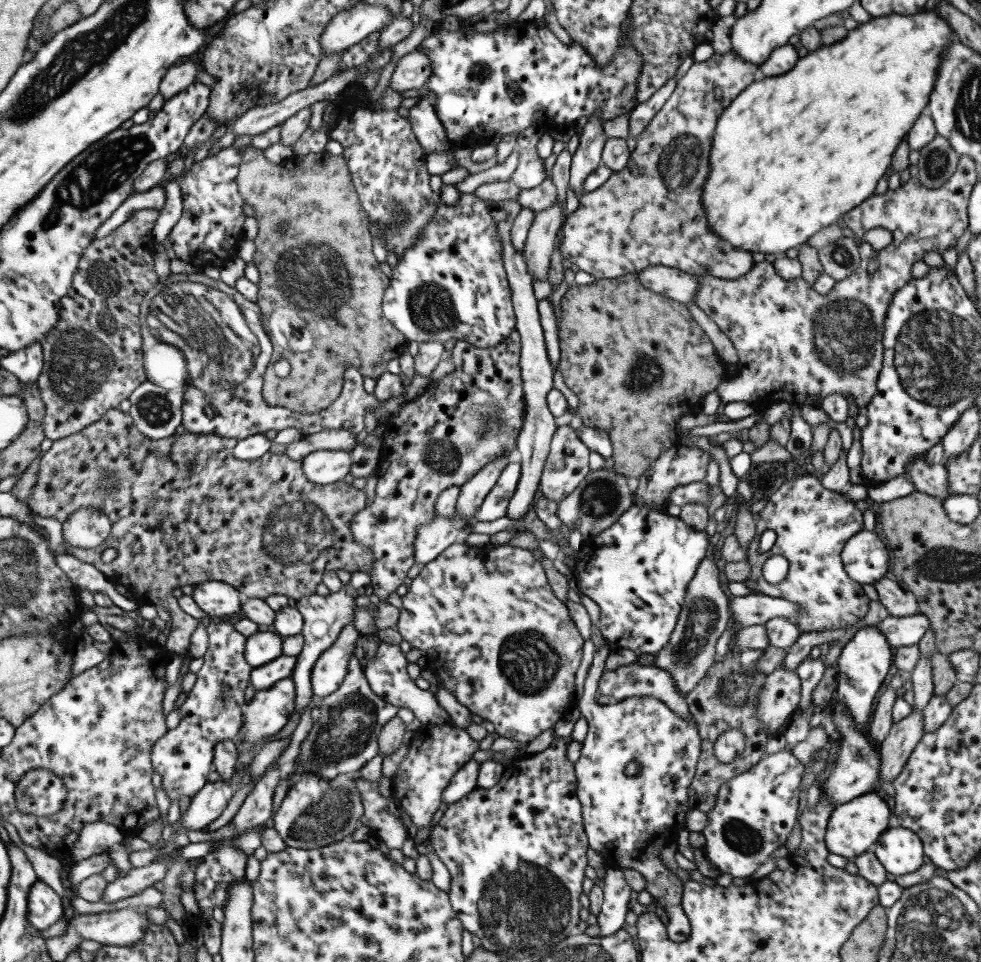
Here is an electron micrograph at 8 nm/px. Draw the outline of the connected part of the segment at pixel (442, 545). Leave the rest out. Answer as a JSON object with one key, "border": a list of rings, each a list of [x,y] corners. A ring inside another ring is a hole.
{"border":[[[434,512],[434,518],[428,524],[420,524],[416,528],[414,542],[414,562],[426,565],[434,560],[443,550],[460,540],[469,530],[466,520],[456,512],[452,518],[444,518]]]}

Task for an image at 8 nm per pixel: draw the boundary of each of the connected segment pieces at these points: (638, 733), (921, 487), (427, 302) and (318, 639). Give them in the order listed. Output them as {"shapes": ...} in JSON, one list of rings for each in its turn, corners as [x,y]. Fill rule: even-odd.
{"shapes":[[[[606,640],[601,647],[596,647],[592,665],[584,683],[584,692],[578,700],[576,708],[588,724],[588,732],[581,742],[580,756],[574,763],[576,773],[576,794],[582,803],[582,817],[589,848],[596,851],[610,868],[620,871],[623,868],[635,870],[644,876],[645,891],[660,904],[662,911],[668,914],[667,934],[670,940],[678,943],[688,940],[690,919],[682,910],[681,896],[683,894],[682,880],[668,870],[662,863],[661,853],[666,848],[666,842],[676,843],[684,830],[687,830],[686,820],[690,813],[688,803],[688,786],[696,775],[696,764],[700,758],[702,739],[698,735],[696,721],[690,714],[688,719],[674,713],[666,703],[653,696],[632,696],[621,701],[612,701],[609,705],[597,702],[594,694],[604,673],[604,661],[612,650]],[[629,762],[638,762],[642,769],[634,776],[626,776],[625,768]]],[[[920,454],[920,458],[916,458],[914,463],[907,465],[907,477],[918,491],[942,501],[951,495],[950,489],[948,489],[948,472],[941,463],[928,465],[927,461],[923,460],[924,457],[926,454]]],[[[461,193],[455,205],[447,205],[442,201],[438,204],[436,214],[432,216],[430,224],[420,232],[420,236],[416,238],[416,242],[404,254],[398,256],[398,264],[392,268],[392,278],[390,278],[390,284],[385,290],[381,308],[383,309],[383,315],[402,334],[406,343],[418,342],[420,344],[422,342],[433,342],[434,340],[445,343],[450,339],[457,339],[468,342],[474,348],[494,348],[500,345],[502,340],[507,339],[509,334],[515,330],[516,326],[512,289],[510,289],[510,283],[508,282],[504,268],[504,261],[502,260],[502,241],[500,241],[500,235],[498,235],[494,217],[490,215],[490,207],[488,207],[488,203],[483,198],[480,198],[474,193]]],[[[352,572],[350,574],[350,582],[344,584],[342,588],[336,593],[330,593],[327,596],[321,596],[317,593],[302,597],[296,601],[296,609],[301,613],[303,617],[303,629],[302,636],[304,636],[304,648],[297,656],[298,661],[294,665],[294,671],[292,671],[292,680],[294,680],[294,686],[296,686],[296,704],[294,707],[294,714],[300,712],[304,714],[308,704],[315,698],[315,694],[312,692],[312,668],[320,658],[320,654],[324,650],[328,650],[338,638],[338,634],[342,632],[342,629],[352,623],[354,620],[354,608],[357,605],[354,603],[357,596],[366,594],[370,596],[373,593],[372,580],[370,580],[370,574],[368,572]]]]}

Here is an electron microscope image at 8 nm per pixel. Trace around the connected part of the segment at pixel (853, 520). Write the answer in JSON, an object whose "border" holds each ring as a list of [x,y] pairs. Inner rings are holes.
{"border":[[[794,471],[789,479],[768,497],[768,502],[760,510],[759,516],[760,519],[756,520],[756,536],[750,542],[750,546],[745,549],[746,561],[752,567],[749,578],[744,581],[746,586],[752,590],[755,588],[766,596],[780,597],[790,602],[796,602],[805,608],[803,616],[794,620],[801,633],[823,631],[830,628],[836,629],[836,627],[850,628],[855,622],[867,616],[871,600],[864,593],[862,585],[848,576],[848,573],[844,570],[841,557],[844,544],[857,532],[865,529],[863,512],[858,509],[855,503],[848,502],[842,492],[824,488],[821,480],[817,477],[804,476]],[[765,530],[774,530],[777,537],[768,552],[760,553],[760,551],[757,551],[760,536]],[[774,555],[784,556],[790,562],[788,576],[778,584],[766,582],[762,572],[766,559]]]}

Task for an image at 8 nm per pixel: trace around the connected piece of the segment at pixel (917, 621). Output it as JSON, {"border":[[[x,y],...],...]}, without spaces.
{"border":[[[920,613],[904,617],[890,615],[874,627],[884,634],[890,646],[898,648],[917,645],[931,628],[931,622]]]}

